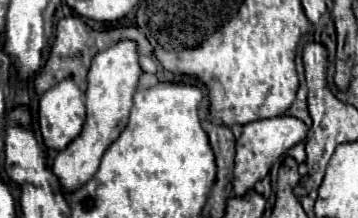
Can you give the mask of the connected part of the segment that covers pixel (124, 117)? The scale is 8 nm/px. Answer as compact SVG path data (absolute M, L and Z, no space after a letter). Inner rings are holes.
M130 40L118 42L116 46L94 56L88 72L88 80L86 80L86 90L84 90L86 120L84 120L82 132L62 152L58 152L58 156L52 162L52 172L54 176L58 176L58 184L62 192L74 192L82 188L82 184L86 184L86 180L90 180L96 174L102 154L120 136L120 132L128 122L132 96L136 92L140 74L142 74L142 68L138 64L136 44Z

